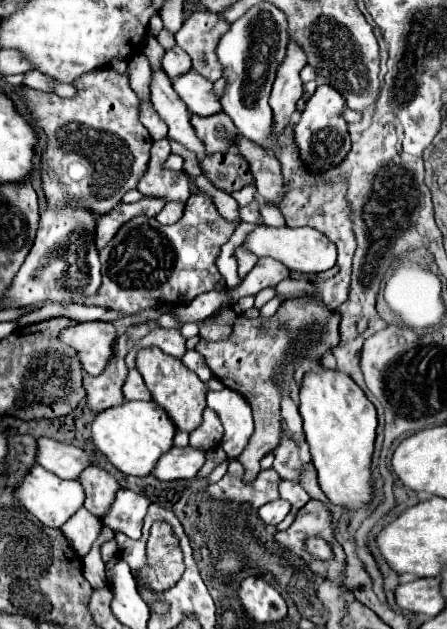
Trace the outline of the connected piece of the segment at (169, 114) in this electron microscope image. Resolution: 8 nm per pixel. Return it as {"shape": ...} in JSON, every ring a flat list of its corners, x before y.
{"shape":[[154,72,150,82,150,100,156,108,156,112,162,116,162,120,168,124,168,136,182,144,186,150,198,154,198,158,206,156,204,142,194,134,194,128,190,124,190,114,186,104,178,98,178,94,172,88,170,78,166,72]]}

